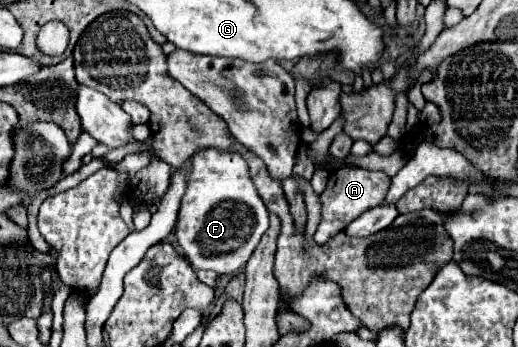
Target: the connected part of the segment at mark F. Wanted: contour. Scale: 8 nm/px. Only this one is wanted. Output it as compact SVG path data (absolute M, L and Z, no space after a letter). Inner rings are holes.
M202 150L190 158L192 174L188 178L188 190L182 198L182 206L176 222L176 240L186 260L196 270L212 270L216 274L234 274L248 262L250 254L258 246L262 234L268 230L268 210L250 182L248 164L240 154L228 154L220 150Z

